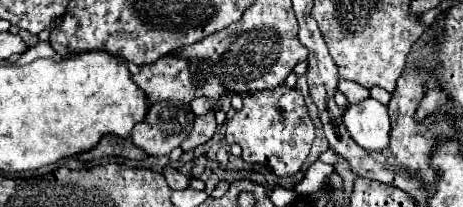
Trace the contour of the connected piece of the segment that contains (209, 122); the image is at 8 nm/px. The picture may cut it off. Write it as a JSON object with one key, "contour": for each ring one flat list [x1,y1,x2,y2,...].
{"contour":[[209,111,209,113,203,115,203,117,197,117,195,123,193,123,193,129,191,129,191,133,189,133,189,137,181,143,181,149,183,149,183,151,191,151,191,149,195,149,197,145,207,143,207,141,213,137,215,129,217,129,217,123,215,123,215,113,213,113,213,111]]}

